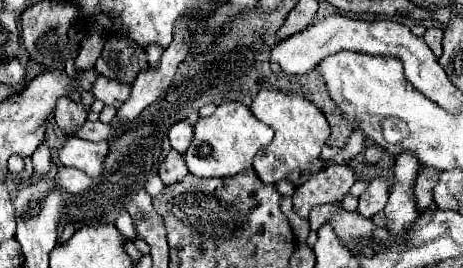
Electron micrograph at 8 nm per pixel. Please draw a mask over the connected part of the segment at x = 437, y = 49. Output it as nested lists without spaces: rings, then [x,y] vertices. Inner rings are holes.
[[[427,28],[423,39],[427,46],[433,50],[433,54],[439,58],[441,56],[441,38],[443,38],[443,30],[441,28]]]

